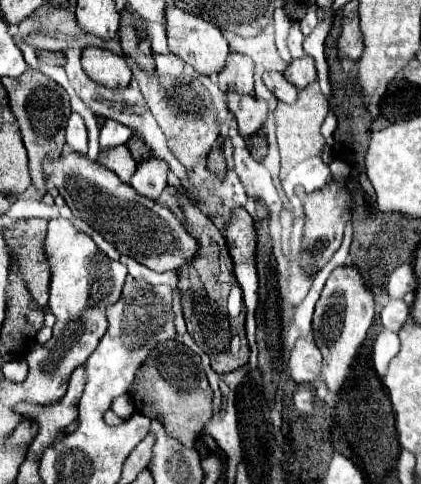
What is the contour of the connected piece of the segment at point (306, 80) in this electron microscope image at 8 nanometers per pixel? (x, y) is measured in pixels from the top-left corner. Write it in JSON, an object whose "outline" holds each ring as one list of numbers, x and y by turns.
{"outline":[[303,56,303,58,293,60,285,70,285,78,297,88,305,88,307,84,315,82,317,80,317,70,315,70,313,58,311,56]]}

